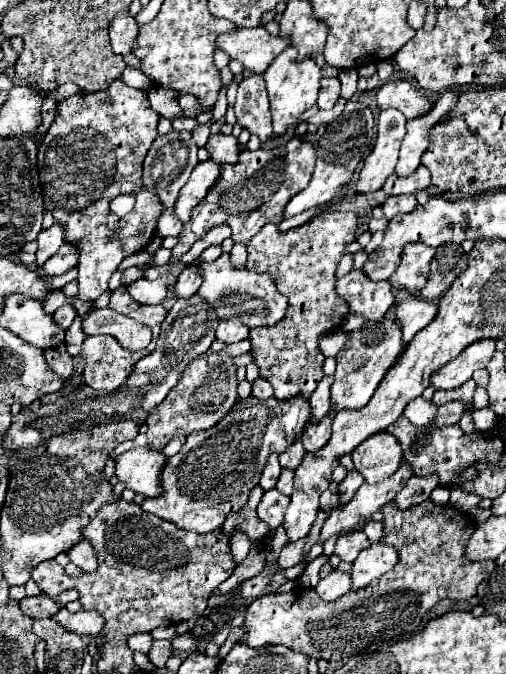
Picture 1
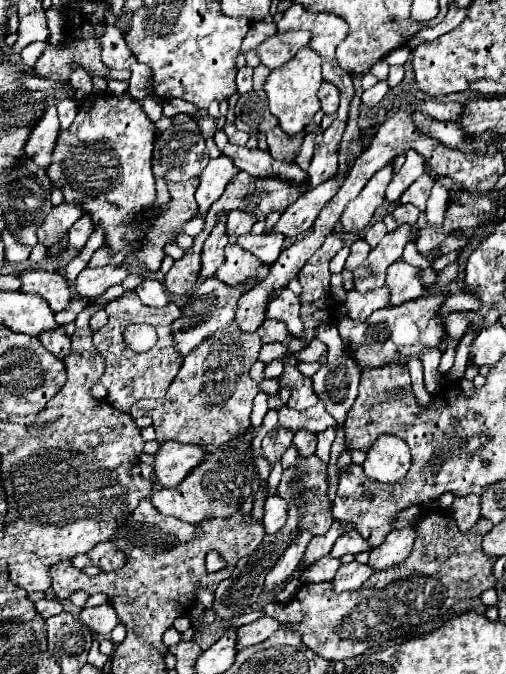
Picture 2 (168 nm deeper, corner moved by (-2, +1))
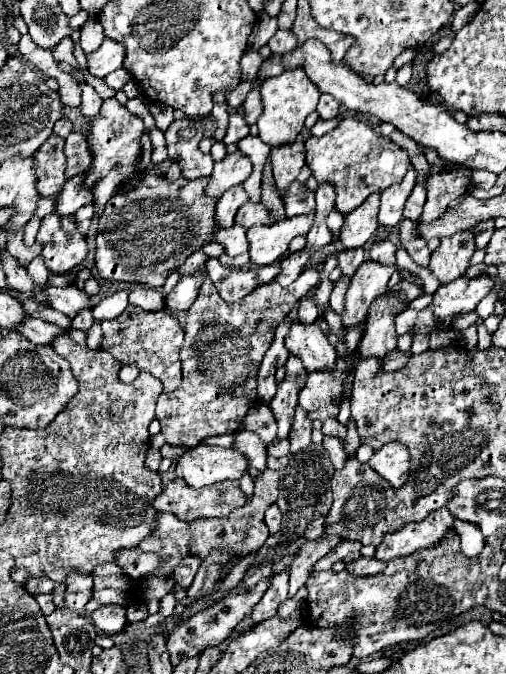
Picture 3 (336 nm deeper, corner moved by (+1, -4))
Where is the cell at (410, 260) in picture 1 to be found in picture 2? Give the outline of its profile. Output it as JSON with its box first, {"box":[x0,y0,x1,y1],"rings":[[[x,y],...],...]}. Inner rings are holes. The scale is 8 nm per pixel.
{"box":[386,260,424,306],"rings":[[[398,260],[388,268],[386,288],[390,290],[390,306],[400,306],[402,302],[420,298],[424,294],[418,276],[420,270],[406,264],[404,260]]]}

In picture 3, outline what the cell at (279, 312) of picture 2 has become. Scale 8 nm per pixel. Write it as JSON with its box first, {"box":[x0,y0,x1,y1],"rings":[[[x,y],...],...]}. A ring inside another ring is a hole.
{"box":[285,321,335,371],"rings":[[[293,321],[289,337],[285,337],[285,347],[303,361],[307,371],[319,371],[335,363],[335,347],[329,345],[327,337],[315,323],[305,325],[301,321]]]}

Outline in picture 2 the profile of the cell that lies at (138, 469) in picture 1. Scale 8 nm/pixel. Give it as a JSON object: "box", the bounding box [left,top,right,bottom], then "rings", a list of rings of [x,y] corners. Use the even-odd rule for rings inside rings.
{"box":[154,442,208,488],"rings":[[[166,442],[154,460],[156,480],[162,488],[176,488],[206,458],[208,454],[202,446]]]}

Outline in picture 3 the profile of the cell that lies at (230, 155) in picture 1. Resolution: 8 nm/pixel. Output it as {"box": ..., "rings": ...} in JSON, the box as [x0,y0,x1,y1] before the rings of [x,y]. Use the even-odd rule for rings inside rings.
{"box":[279,181,315,217],"rings":[[[293,181],[285,193],[279,193],[283,205],[285,205],[285,211],[287,211],[287,217],[295,217],[295,215],[303,215],[303,213],[309,213],[315,209],[315,195],[313,191],[299,183],[299,181]]]}

